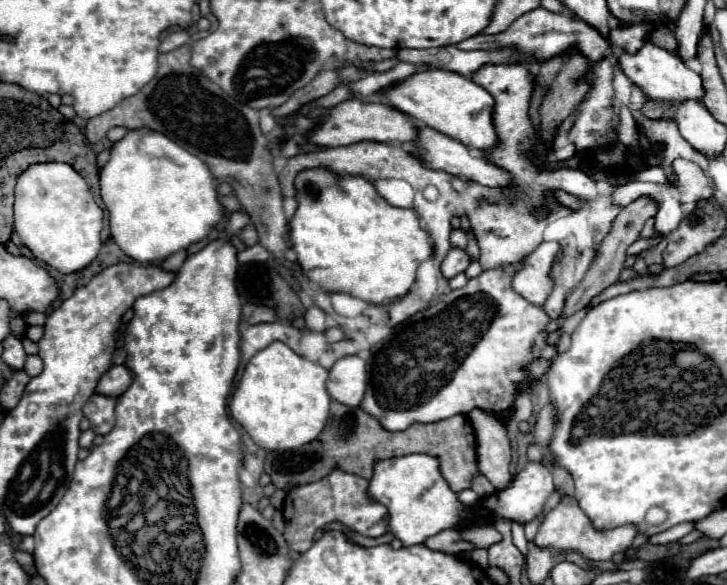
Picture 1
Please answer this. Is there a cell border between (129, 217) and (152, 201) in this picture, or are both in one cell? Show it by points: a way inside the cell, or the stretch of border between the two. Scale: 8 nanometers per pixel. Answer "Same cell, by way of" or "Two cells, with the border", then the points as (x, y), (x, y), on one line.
Same cell, by way of (128, 210)

